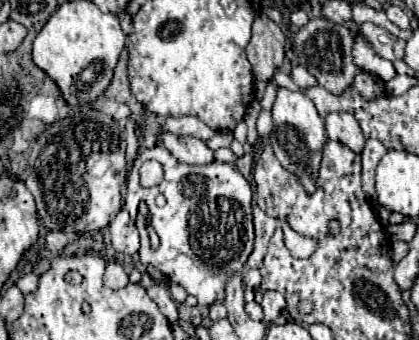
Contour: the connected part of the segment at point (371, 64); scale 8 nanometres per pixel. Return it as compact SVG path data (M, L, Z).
M358 33L354 37L352 57L354 57L354 63L356 63L358 69L376 75L382 81L388 81L388 79L392 79L396 75L392 63L386 61L386 59L382 59L382 57L378 57L378 53L372 49L372 45L368 43L368 39L362 33Z

